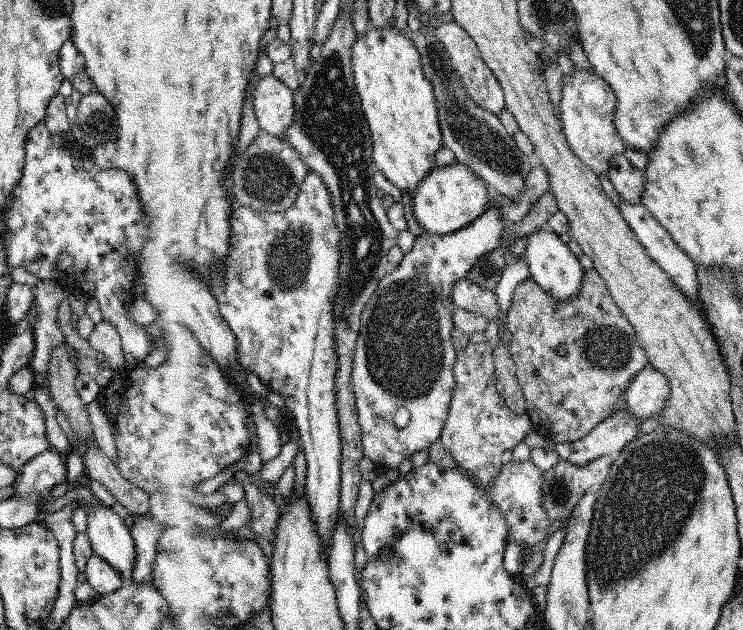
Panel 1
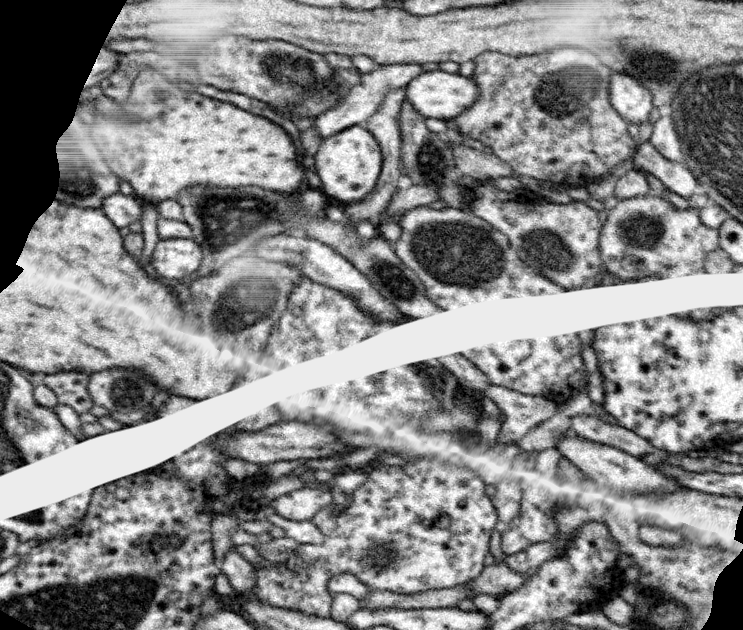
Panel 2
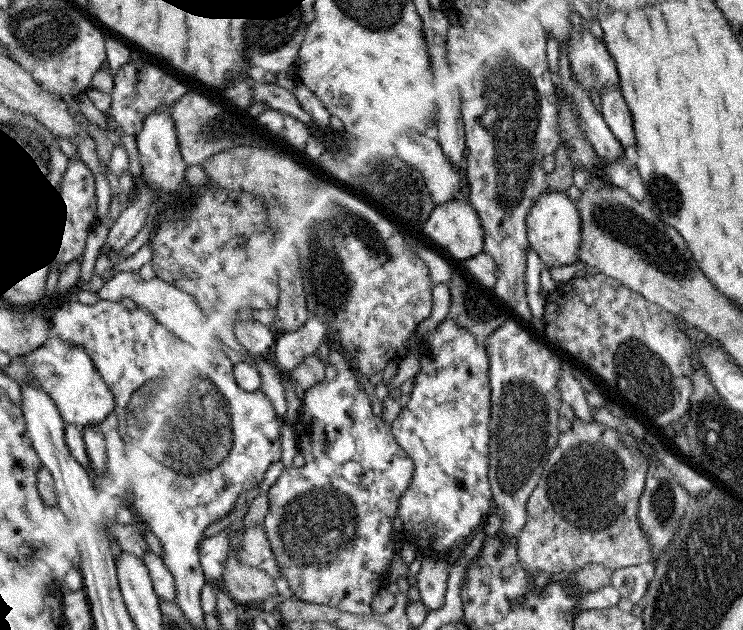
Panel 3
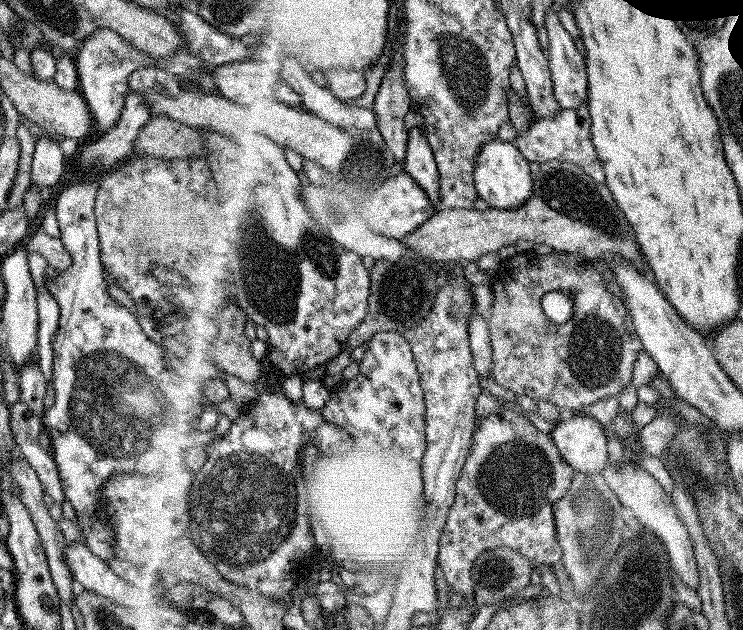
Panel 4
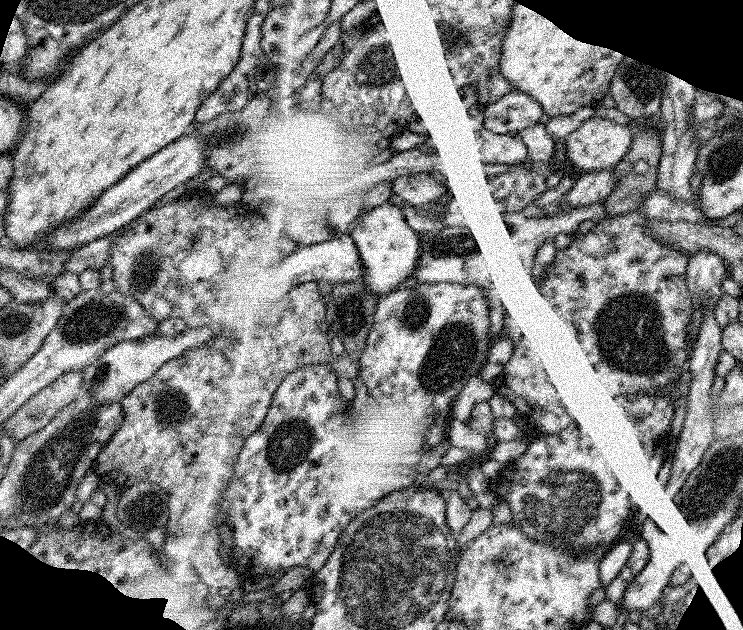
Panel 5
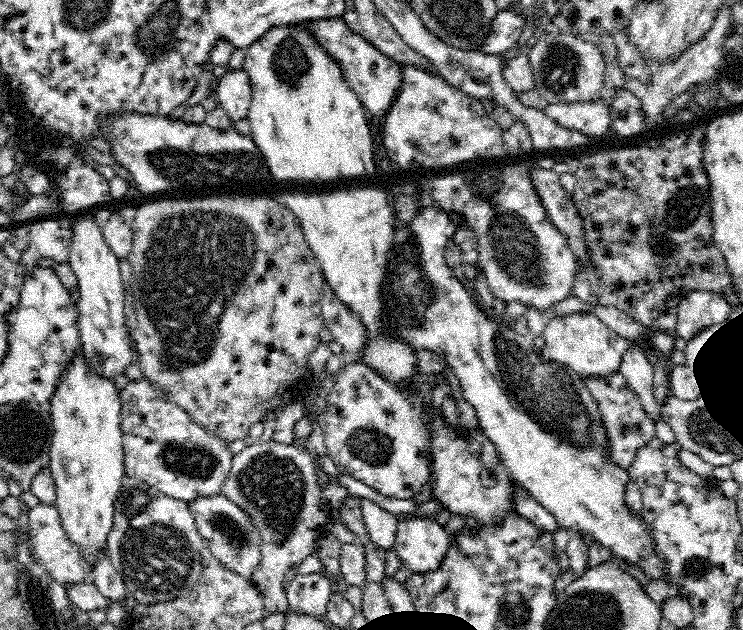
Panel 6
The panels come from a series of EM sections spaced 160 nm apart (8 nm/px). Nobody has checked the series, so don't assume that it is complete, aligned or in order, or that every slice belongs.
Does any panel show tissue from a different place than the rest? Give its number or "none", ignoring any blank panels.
6

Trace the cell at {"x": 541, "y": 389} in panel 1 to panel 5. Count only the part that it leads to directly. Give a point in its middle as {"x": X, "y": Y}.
{"x": 195, "y": 261}

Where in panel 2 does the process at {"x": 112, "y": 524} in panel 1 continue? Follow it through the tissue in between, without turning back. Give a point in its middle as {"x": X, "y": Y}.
{"x": 450, "y": 625}

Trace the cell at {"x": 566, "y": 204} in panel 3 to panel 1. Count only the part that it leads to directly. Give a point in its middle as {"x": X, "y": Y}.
{"x": 556, "y": 270}

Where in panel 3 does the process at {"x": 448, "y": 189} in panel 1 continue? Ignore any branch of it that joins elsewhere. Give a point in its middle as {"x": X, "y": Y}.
{"x": 451, "y": 235}

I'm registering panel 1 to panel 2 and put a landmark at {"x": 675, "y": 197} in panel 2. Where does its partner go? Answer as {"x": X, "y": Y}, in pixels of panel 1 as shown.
{"x": 566, "y": 498}

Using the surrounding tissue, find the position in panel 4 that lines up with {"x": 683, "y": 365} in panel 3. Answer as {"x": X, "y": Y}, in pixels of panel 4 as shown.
{"x": 639, "y": 338}

